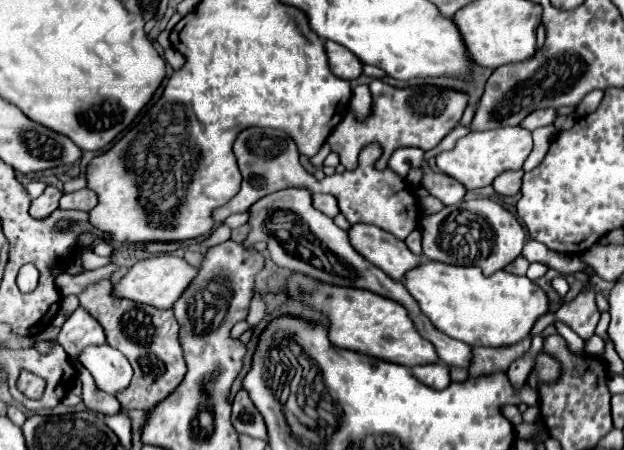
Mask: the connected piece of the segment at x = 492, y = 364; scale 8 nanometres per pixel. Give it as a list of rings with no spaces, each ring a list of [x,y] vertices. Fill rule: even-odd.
[[[530,337],[520,341],[520,345],[512,345],[508,349],[488,349],[488,347],[472,347],[474,355],[468,367],[468,373],[472,377],[478,375],[490,375],[496,371],[506,371],[508,365],[522,357],[530,349]]]

